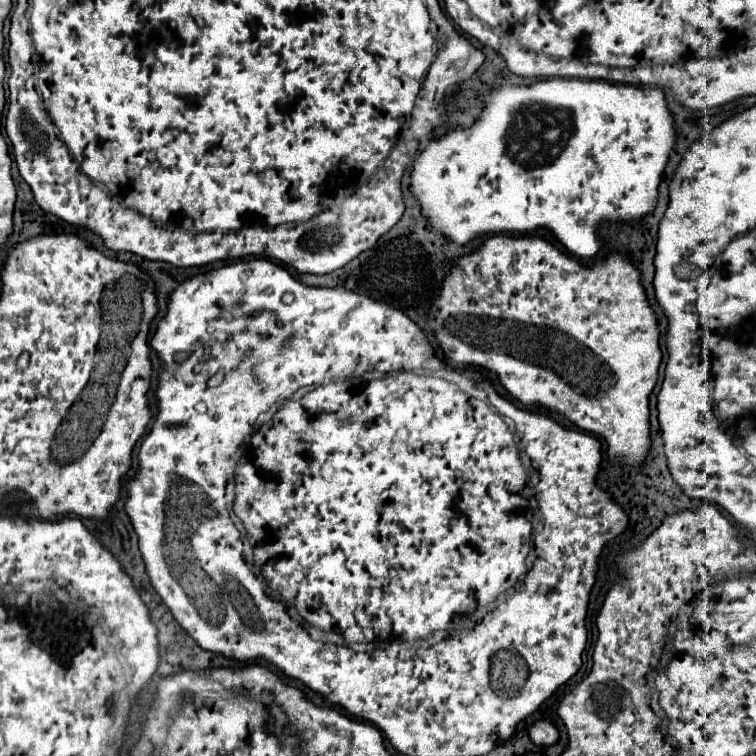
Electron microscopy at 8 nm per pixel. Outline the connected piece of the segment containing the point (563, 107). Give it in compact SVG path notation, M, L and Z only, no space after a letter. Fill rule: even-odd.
M547 79L547 81L537 81L533 85L505 85L489 95L485 95L485 109L481 117L467 129L451 131L439 141L429 141L425 151L415 159L413 163L413 173L411 173L411 191L421 203L423 211L429 217L431 227L437 227L443 235L447 235L455 243L467 243L481 233L487 231L513 231L513 233L529 233L539 227L553 231L553 235L567 247L567 251L575 257L591 259L599 251L601 243L597 237L597 225L601 219L609 221L633 221L643 217L655 207L657 201L657 185L659 177L663 175L663 169L667 165L669 153L675 143L675 125L673 117L667 109L667 101L663 91L651 89L651 87L633 87L633 85L617 85L617 83L607 83L607 81L579 81L579 79Z

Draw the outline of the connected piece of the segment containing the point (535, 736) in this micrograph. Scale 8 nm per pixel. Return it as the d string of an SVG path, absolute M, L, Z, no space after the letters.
M535 721L527 733L535 745L553 745L559 739L557 729L549 721Z

